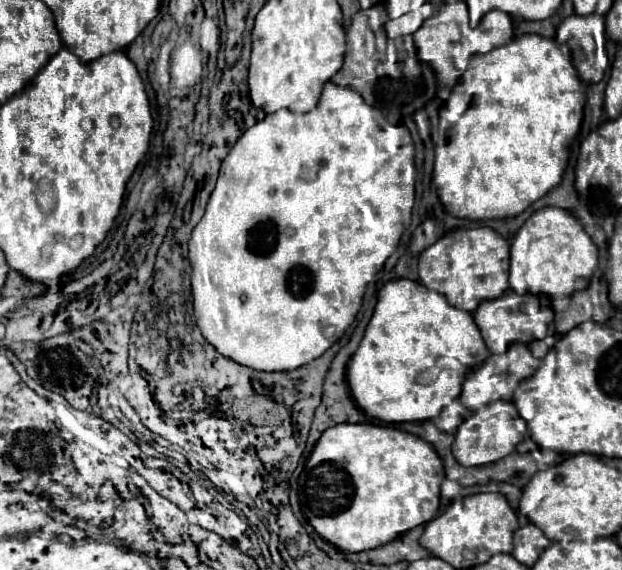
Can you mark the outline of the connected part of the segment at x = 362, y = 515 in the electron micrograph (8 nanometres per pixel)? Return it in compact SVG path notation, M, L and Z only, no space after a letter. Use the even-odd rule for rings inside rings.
M340 423L318 439L300 473L300 505L314 531L340 551L358 553L428 523L440 505L444 465L430 443L388 425Z

